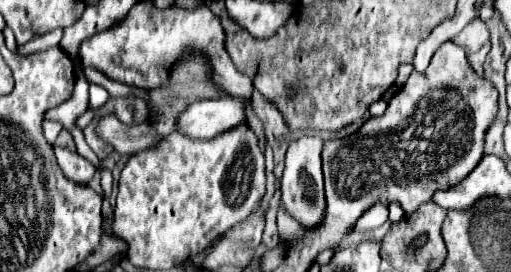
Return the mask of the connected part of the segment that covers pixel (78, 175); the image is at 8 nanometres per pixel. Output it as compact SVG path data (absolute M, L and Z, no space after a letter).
M55 148L55 154L57 154L59 168L75 184L87 184L93 178L93 174L97 172L97 168L91 162L87 162L79 154L69 152L67 148Z

